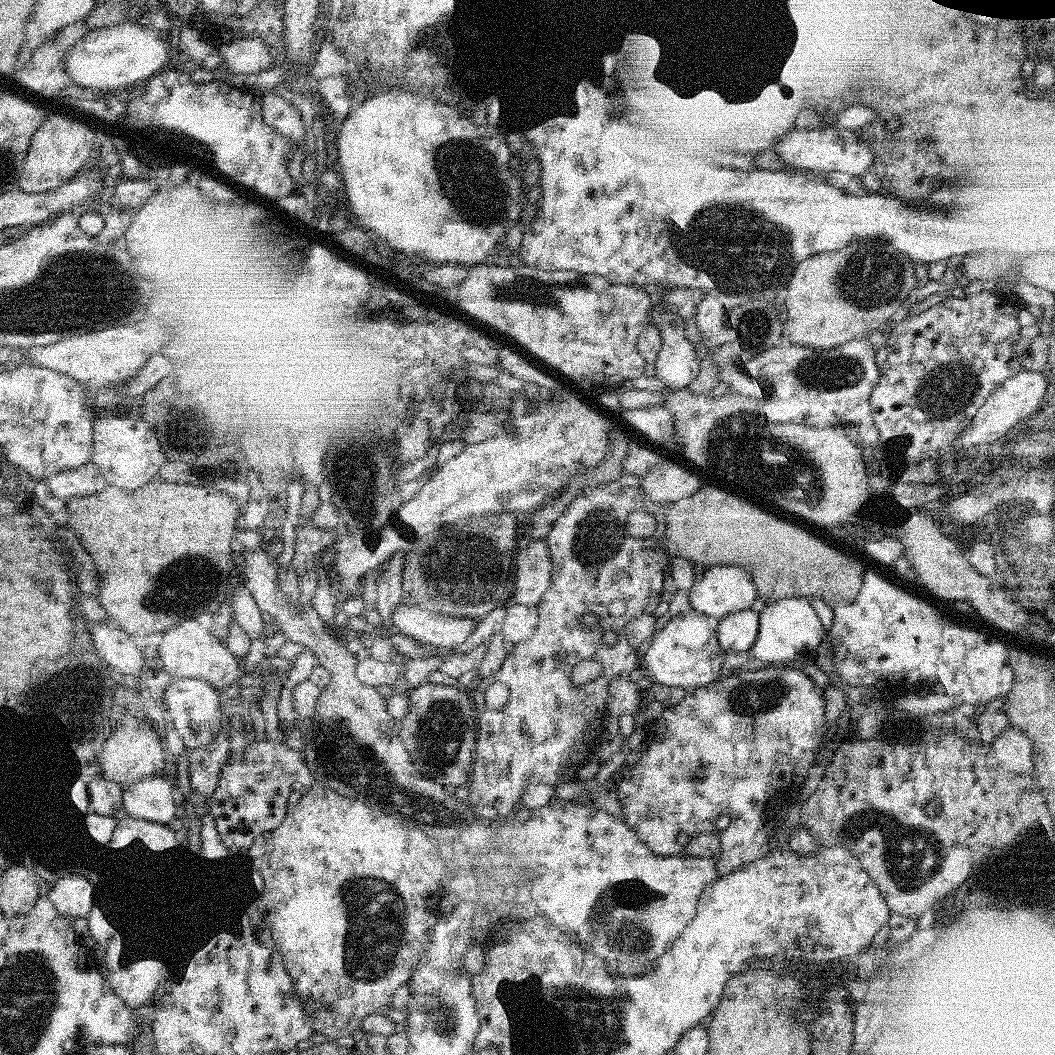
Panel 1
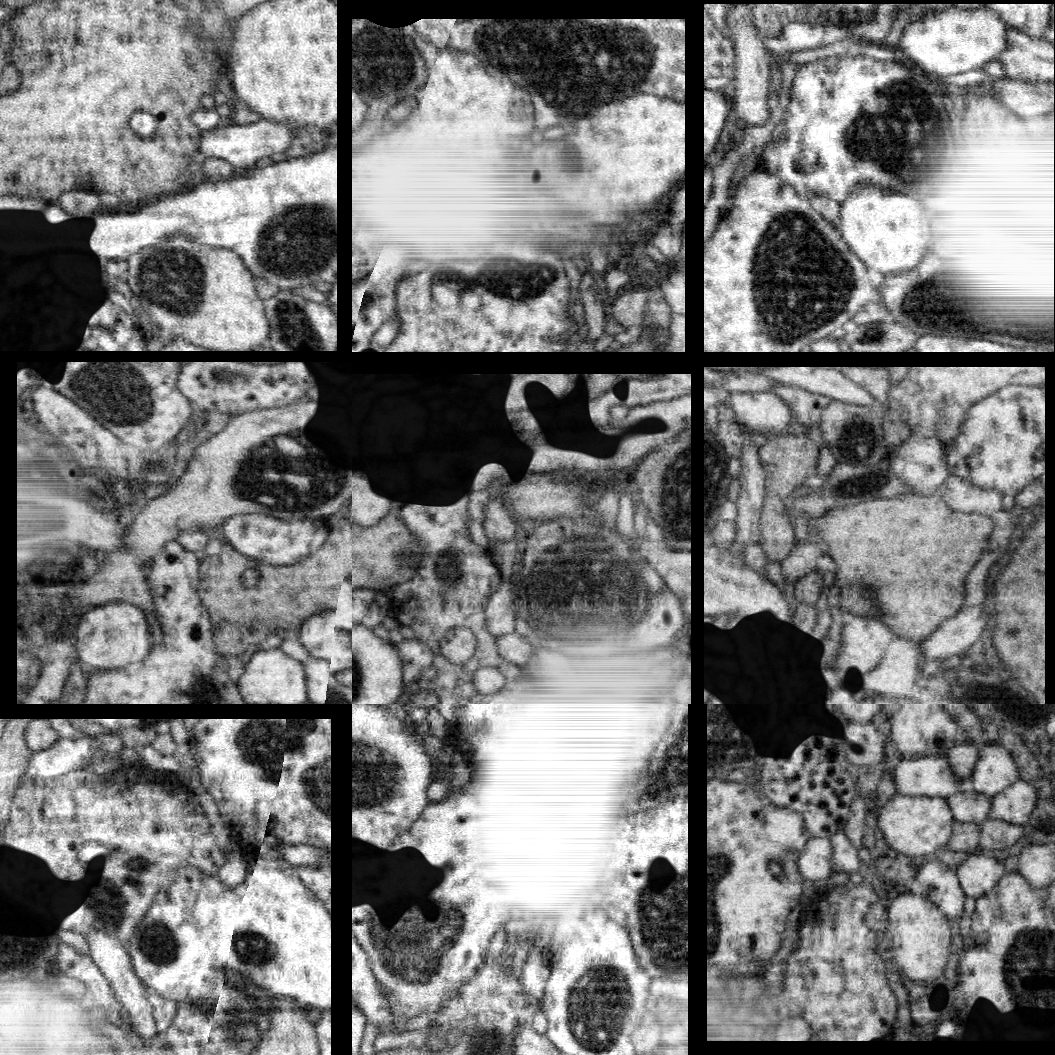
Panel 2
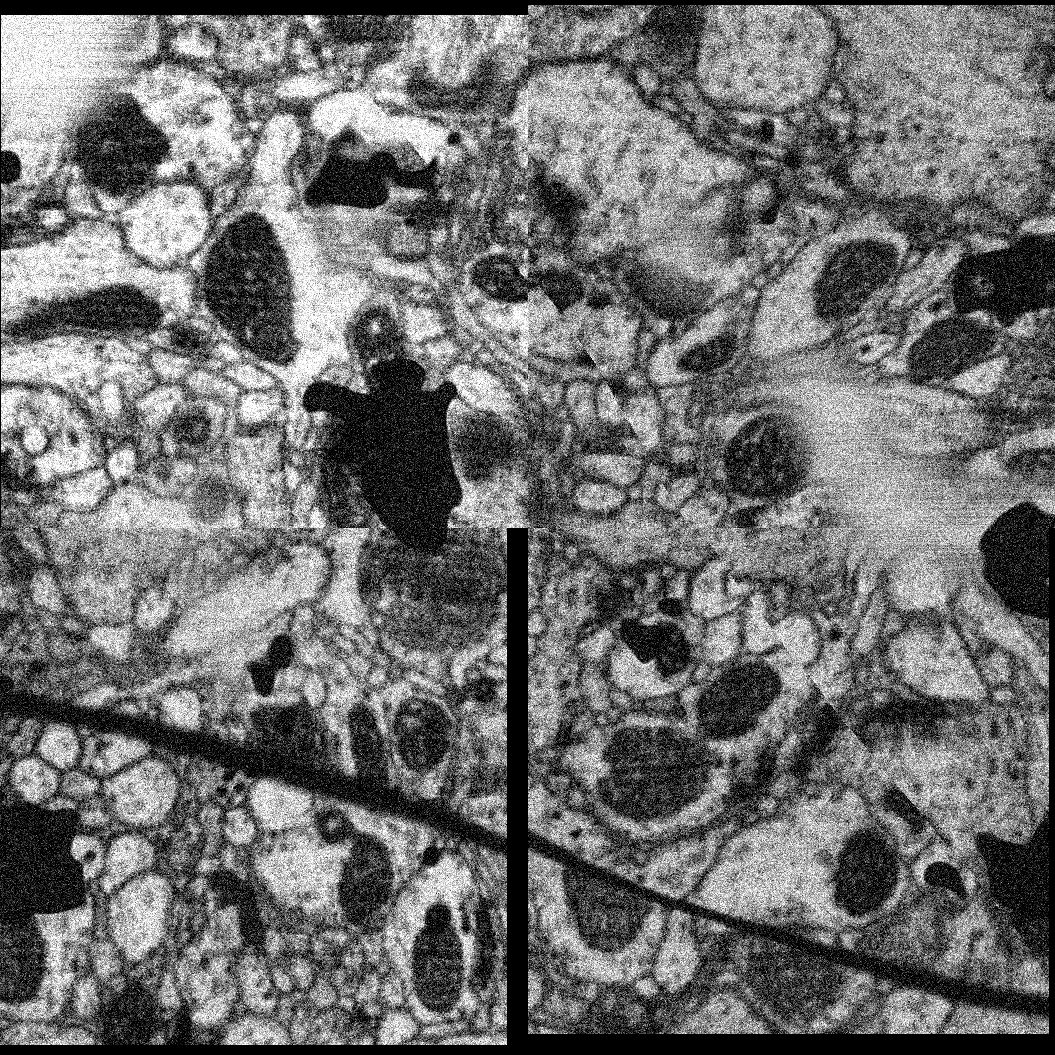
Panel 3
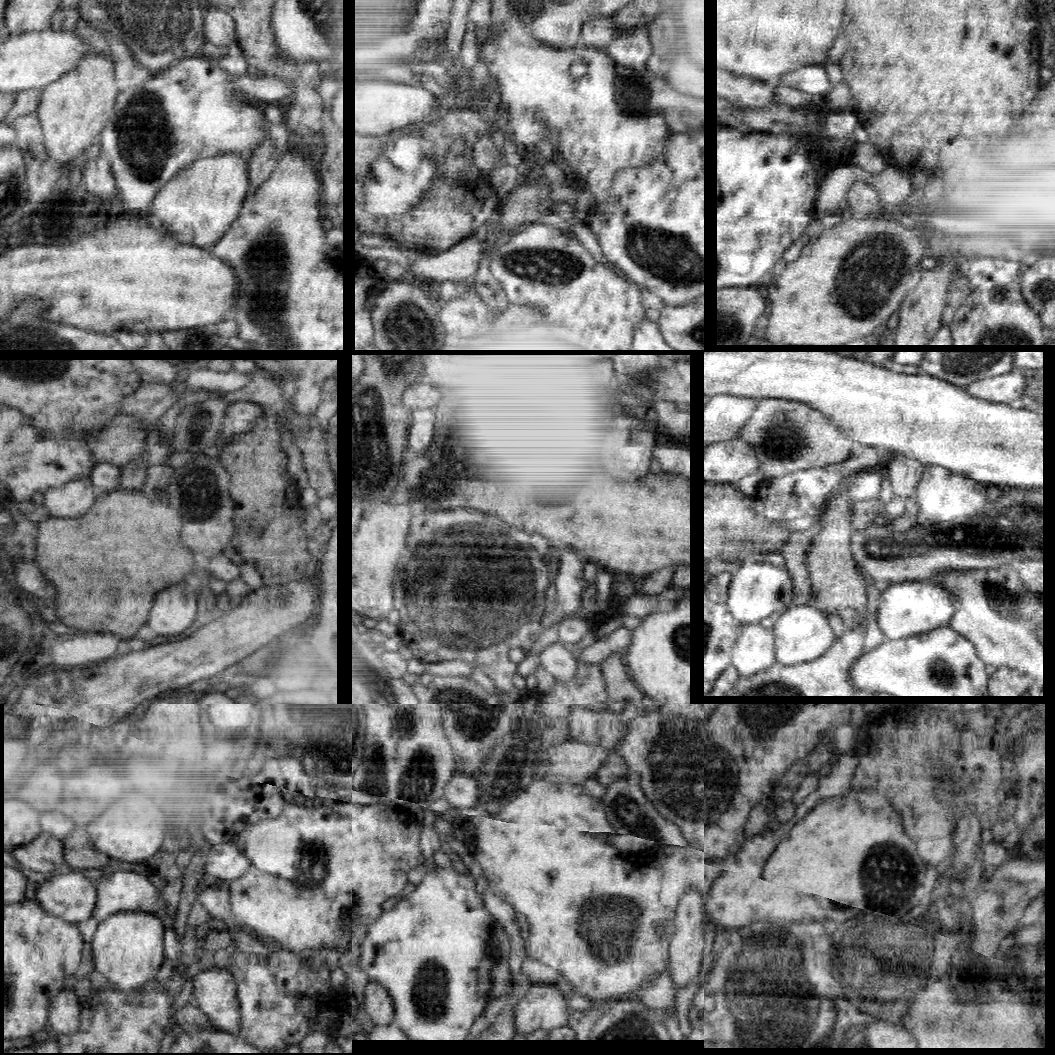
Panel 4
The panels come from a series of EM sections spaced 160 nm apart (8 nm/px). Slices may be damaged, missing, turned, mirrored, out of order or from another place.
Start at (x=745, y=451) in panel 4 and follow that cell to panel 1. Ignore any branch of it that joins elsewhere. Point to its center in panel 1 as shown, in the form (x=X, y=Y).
(x=677, y=478)

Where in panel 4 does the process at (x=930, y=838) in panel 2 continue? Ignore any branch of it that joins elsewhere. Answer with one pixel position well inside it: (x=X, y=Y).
(x=132, y=829)

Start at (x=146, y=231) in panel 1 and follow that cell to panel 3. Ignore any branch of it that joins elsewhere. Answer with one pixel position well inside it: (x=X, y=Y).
(x=161, y=228)

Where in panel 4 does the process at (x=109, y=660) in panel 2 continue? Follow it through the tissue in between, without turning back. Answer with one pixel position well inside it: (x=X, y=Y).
(x=906, y=609)

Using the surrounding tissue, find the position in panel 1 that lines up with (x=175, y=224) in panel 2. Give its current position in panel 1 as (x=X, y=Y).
(x=862, y=226)

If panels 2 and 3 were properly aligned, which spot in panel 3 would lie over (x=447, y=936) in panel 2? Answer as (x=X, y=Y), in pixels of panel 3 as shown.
(x=579, y=899)

